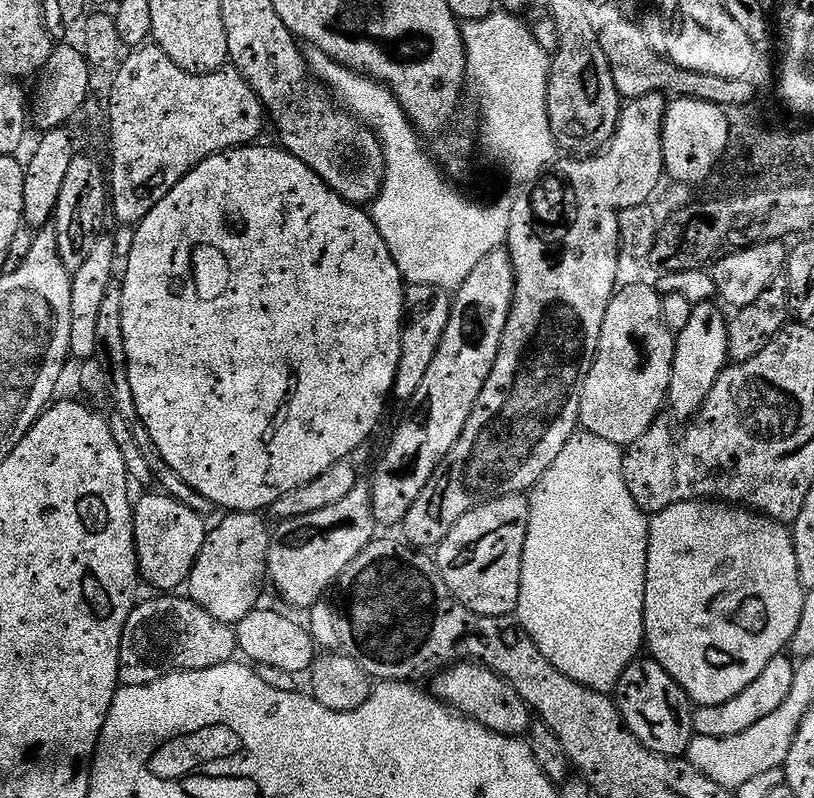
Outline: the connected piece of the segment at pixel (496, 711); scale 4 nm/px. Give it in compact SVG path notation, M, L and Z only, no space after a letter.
M461 662L444 669L435 677L435 680L436 699L447 704L460 715L474 719L490 731L503 736L520 738L529 731L528 723L534 720L534 716L527 702L493 668L475 662Z

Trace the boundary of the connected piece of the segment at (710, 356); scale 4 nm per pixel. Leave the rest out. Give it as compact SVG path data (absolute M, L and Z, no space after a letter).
M697 303L690 314L690 322L686 322L686 330L682 330L676 336L676 353L666 404L669 409L672 407L673 414L678 419L684 420L683 422L691 421L700 413L700 408L706 402L710 390L714 390L714 382L718 382L718 378L730 364L729 317L725 309L719 303L716 304Z

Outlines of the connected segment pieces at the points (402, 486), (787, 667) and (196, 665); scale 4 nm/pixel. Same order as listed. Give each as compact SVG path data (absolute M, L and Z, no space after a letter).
M504 250L486 254L486 258L474 266L470 278L455 289L450 322L446 334L442 334L438 354L434 354L434 362L430 362L430 370L426 370L418 394L414 394L407 405L408 413L401 418L392 441L385 446L371 480L377 525L403 525L438 466L452 453L458 438L462 438L476 400L494 370L515 290L512 260Z
M781 654L771 659L765 670L758 674L758 678L729 702L720 703L718 706L698 706L692 713L693 733L710 738L733 737L734 734L744 733L767 715L778 710L790 696L796 677L795 661L791 657L788 657L789 659L786 657L788 656Z
M164 594L161 600L137 603L122 634L120 679L140 682L145 678L168 675L169 672L193 672L222 666L237 655L236 628L212 617L195 601L180 594Z

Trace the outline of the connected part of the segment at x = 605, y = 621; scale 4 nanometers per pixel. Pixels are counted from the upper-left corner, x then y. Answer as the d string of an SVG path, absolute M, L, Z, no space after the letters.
M583 430L562 446L562 454L554 458L554 466L546 470L546 474L531 489L528 502L528 533L522 558L522 578L520 579L520 597L514 613L520 619L519 627L538 646L542 655L550 661L566 678L578 682L595 692L611 693L624 671L631 666L633 660L641 655L645 647L644 638L644 603L646 602L646 558L648 557L648 526L650 520L634 502L630 490L626 490L624 477L624 452L621 445L606 442L606 438L598 438Z

